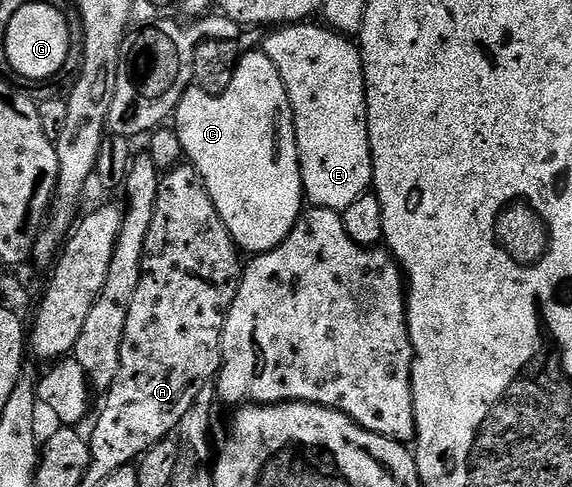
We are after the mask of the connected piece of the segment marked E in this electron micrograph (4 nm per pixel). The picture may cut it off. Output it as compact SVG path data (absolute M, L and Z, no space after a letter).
M304 21L298 25L283 25L261 44L263 54L277 65L285 93L291 102L291 112L295 118L295 136L299 168L306 202L312 207L324 207L342 212L357 201L357 197L372 190L373 161L369 145L369 125L367 124L367 90L363 76L363 62L359 48L346 35L331 30L326 25L314 27L314 22Z

